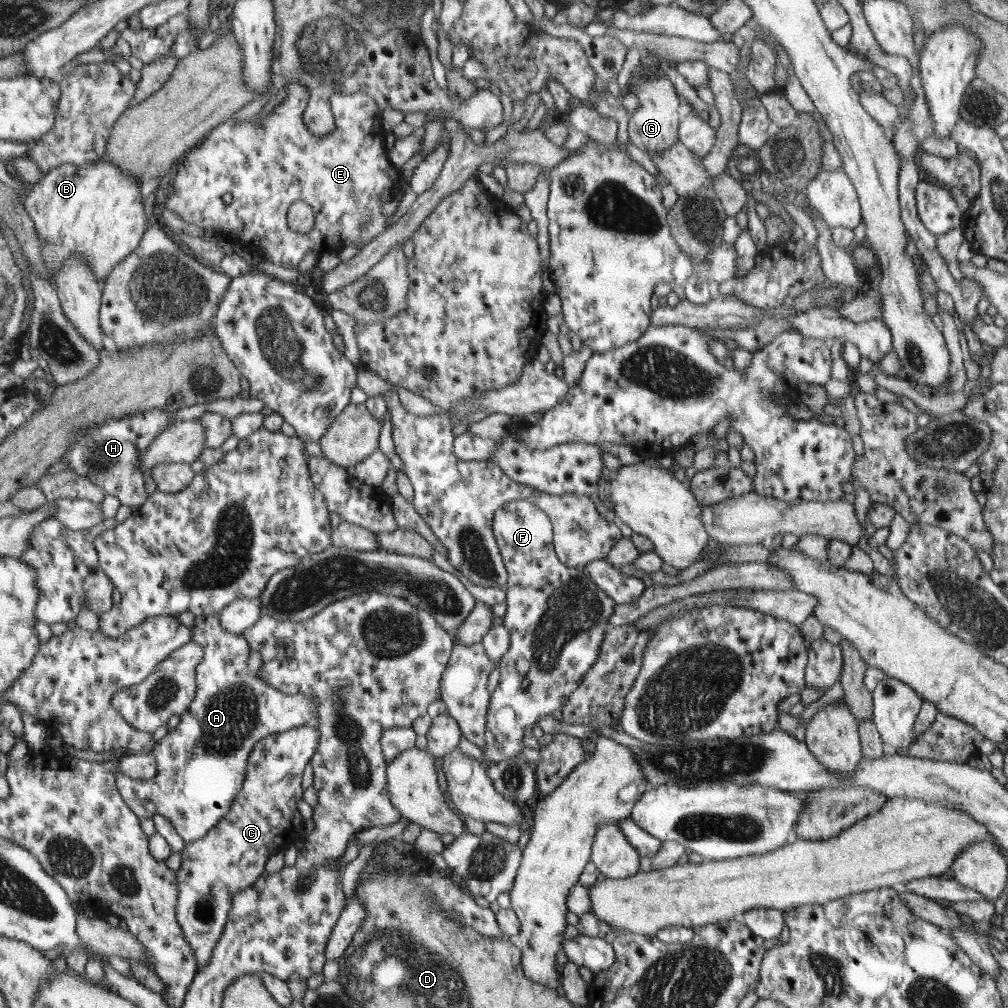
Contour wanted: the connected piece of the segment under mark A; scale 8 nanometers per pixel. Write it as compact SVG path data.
M219 613L196 617L190 630L192 641L198 642L205 651L205 656L197 668L198 693L195 695L195 701L186 713L180 715L179 724L150 750L158 765L156 776L150 778L150 781L118 781L124 802L127 802L140 820L150 820L156 814L162 814L172 822L175 832L184 840L184 846L207 837L212 828L226 816L231 804L243 789L243 782L247 778L248 758L259 741L270 734L286 732L298 726L317 726L319 716L316 714L319 707L311 697L302 694L283 694L248 669L247 662L251 657L250 643L242 633L237 635L223 630Z

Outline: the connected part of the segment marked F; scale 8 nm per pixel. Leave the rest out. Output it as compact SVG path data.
M528 499L509 502L495 513L494 535L508 576L505 586L507 612L503 626L511 632L511 648L499 660L500 683L491 695L486 744L480 748L488 766L516 757L514 754L522 750L520 740L524 728L566 704L570 694L581 685L582 678L598 659L600 645L610 629L611 615L616 608L614 600L595 583L591 583L584 572L559 562L555 554L554 524L540 507Z

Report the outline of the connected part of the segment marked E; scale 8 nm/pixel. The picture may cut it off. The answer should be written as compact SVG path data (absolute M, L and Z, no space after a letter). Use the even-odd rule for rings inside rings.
M293 81L287 90L287 98L265 119L264 124L256 125L251 120L248 123L235 123L235 117L229 117L224 124L215 126L211 129L210 136L208 136L202 144L193 149L186 155L185 159L178 163L178 169L175 172L175 179L171 182L172 192L166 198L165 207L178 213L182 219L189 224L198 225L198 227L215 228L220 235L227 237L234 246L241 245L250 248L256 257L263 260L271 260L274 264L280 264L284 267L297 268L298 264L302 262L302 258L307 252L315 254L316 258L320 258L323 254L338 253L344 246L348 244L358 244L360 242L369 243L376 235L384 232L387 218L380 214L380 208L384 202L390 202L400 190L400 176L398 172L392 168L391 160L388 160L389 154L384 150L384 142L386 142L386 130L382 130L382 124L378 120L378 104L371 98L371 94L361 91L356 94L334 94L330 96L330 106L332 107L332 114L334 115L335 128L326 136L314 136L304 124L304 111L308 106L309 92L303 84ZM297 201L307 202L312 206L312 211L315 215L315 224L310 232L300 234L290 230L287 224L287 213L292 204Z

